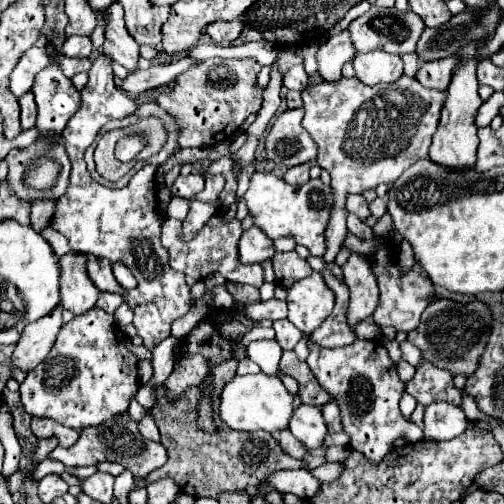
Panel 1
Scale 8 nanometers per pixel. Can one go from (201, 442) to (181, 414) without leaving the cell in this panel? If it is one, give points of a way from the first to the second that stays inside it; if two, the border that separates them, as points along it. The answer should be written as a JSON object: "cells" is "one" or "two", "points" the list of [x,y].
{"cells":"one","points":[[191,429]]}

